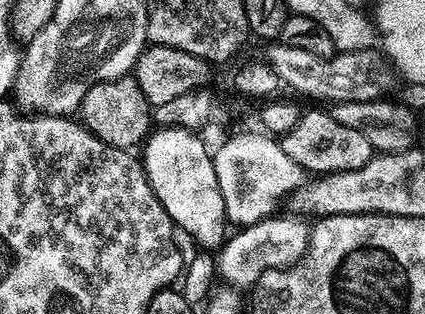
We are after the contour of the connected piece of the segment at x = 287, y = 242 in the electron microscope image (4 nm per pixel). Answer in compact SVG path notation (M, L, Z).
M272 215L236 230L238 232L234 236L232 234L218 252L215 261L218 276L228 284L251 287L265 271L277 270L277 263L282 267L294 265L305 252L309 227L302 218L286 216Z

